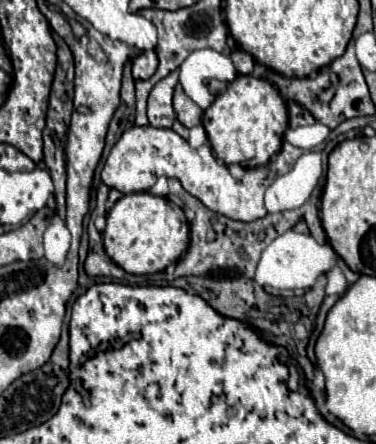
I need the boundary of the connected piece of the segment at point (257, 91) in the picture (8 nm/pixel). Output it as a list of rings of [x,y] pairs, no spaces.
[[[239,74],[203,112],[203,126],[217,158],[221,158],[227,166],[239,164],[243,168],[253,168],[267,164],[271,156],[279,152],[283,132],[289,126],[289,114],[285,100],[273,84],[255,76]]]

